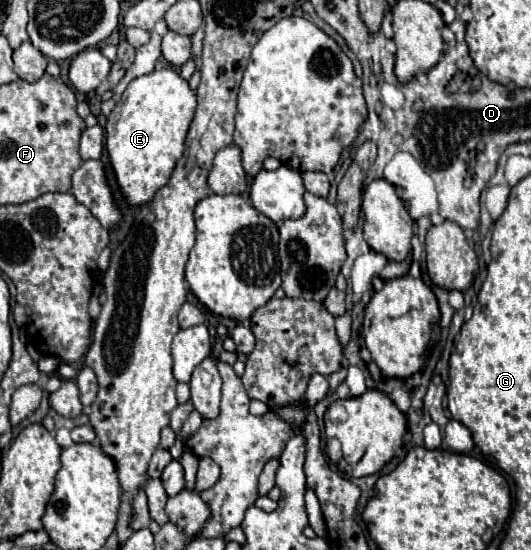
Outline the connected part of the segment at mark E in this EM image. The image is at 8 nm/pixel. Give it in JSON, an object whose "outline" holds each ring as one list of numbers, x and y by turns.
{"outline":[[174,67,156,69,148,75,142,75,130,81,130,85,122,93,120,101,112,109,106,123,106,149,110,155,110,163,116,173,116,181,130,205,148,203,154,197,154,193,166,185,166,181,174,171,176,161,184,153,184,139,190,127,190,121,194,117,194,111,196,111,196,93,190,89,188,81,182,79,182,75]]}

